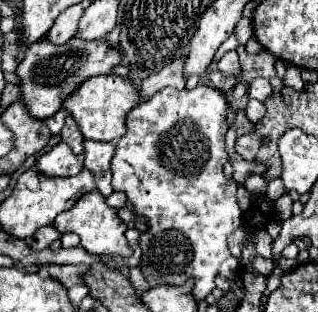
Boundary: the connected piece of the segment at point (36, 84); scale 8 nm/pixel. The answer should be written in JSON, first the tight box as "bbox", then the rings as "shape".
{"bbox":[17,40,121,120],"shape":[[[39,40],[25,50],[23,60],[17,66],[17,76],[21,78],[21,100],[33,118],[45,120],[61,110],[61,102],[81,84],[83,80],[99,74],[109,74],[113,66],[121,62],[117,50],[107,46],[107,40],[69,40],[63,46],[53,46],[47,40]]]}

